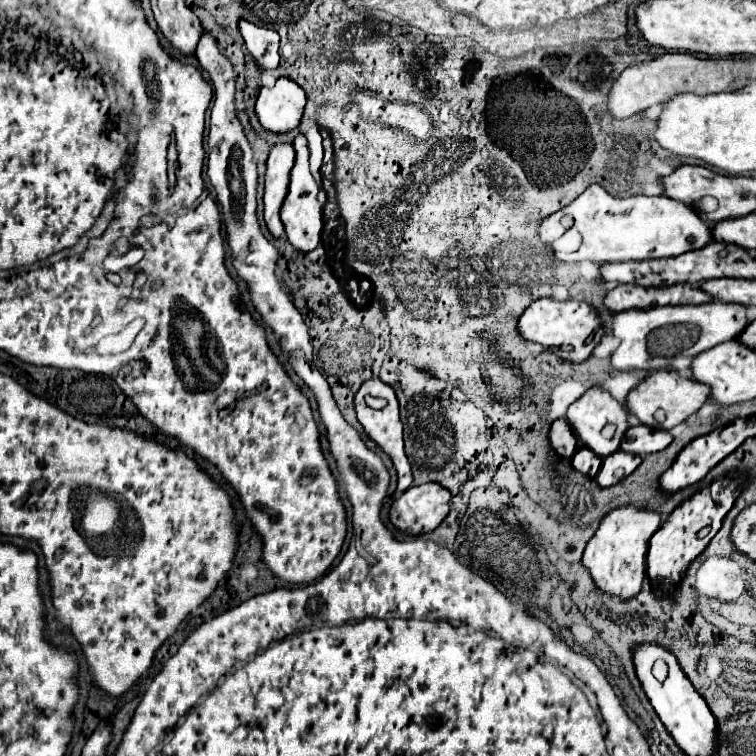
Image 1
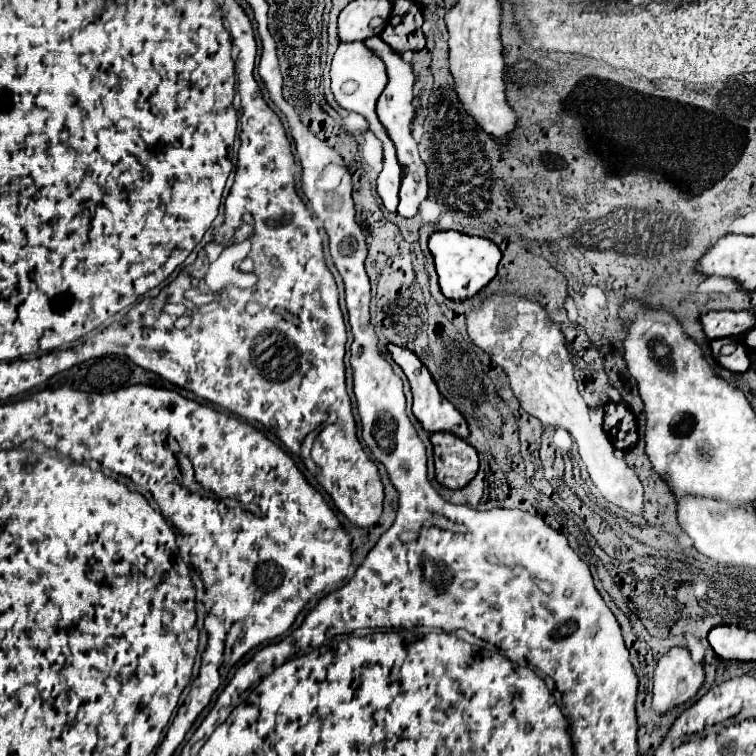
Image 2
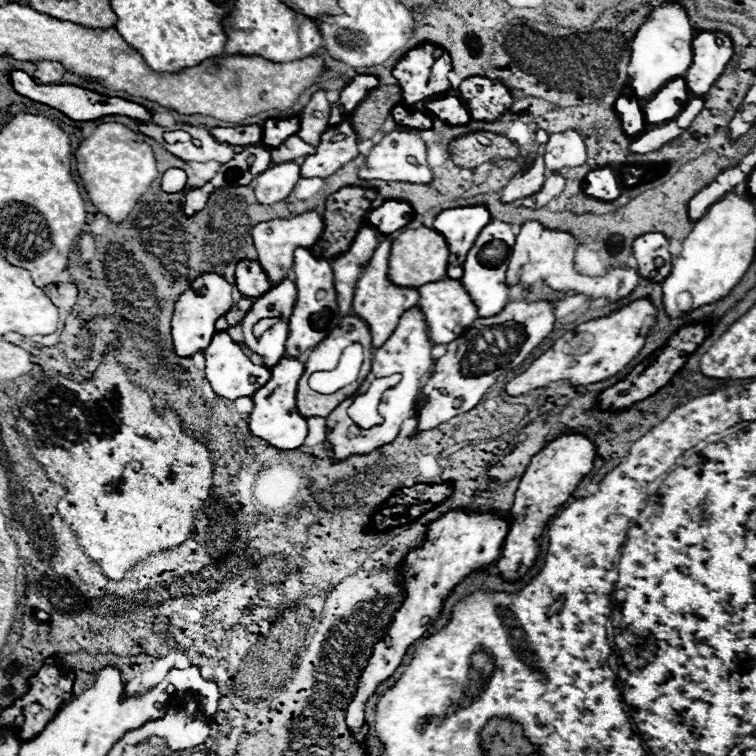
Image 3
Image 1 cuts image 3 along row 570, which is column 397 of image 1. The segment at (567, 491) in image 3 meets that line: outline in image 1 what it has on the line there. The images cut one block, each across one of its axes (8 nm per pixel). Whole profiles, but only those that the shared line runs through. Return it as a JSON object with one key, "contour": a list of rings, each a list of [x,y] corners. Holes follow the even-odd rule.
{"contour":[[[436,482],[410,486],[390,508],[390,520],[396,528],[422,534],[432,532],[450,510],[450,492]]]}

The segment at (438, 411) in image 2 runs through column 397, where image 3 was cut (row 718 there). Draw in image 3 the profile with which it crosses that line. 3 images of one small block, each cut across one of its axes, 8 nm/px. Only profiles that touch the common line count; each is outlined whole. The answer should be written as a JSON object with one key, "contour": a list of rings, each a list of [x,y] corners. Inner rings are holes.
{"contour":[[[450,510],[442,514],[438,520],[430,522],[424,544],[406,554],[400,568],[400,574],[404,578],[406,598],[402,606],[394,612],[392,624],[384,630],[386,634],[392,636],[392,646],[386,646],[384,640],[376,642],[372,652],[374,656],[370,656],[364,672],[360,674],[360,680],[356,686],[356,698],[346,708],[346,724],[350,726],[352,734],[358,740],[362,740],[368,732],[368,726],[364,722],[364,706],[370,694],[374,694],[376,686],[400,666],[406,654],[406,648],[414,640],[418,640],[430,628],[430,624],[440,616],[442,600],[450,594],[450,590],[456,584],[460,584],[464,576],[468,576],[472,570],[480,566],[490,568],[490,562],[498,558],[504,546],[508,530],[510,530],[510,514],[502,516],[498,512],[480,514],[480,512],[466,512],[466,510]]]}

